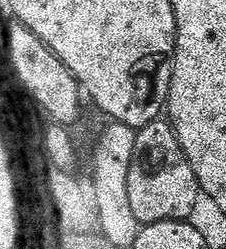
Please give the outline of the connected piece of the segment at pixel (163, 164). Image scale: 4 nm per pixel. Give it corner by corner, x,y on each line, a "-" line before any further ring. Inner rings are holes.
168,119
153,120
137,132
127,191
132,213
141,226
168,220
188,221
192,214
202,192
201,184
195,178
195,170
187,154
183,154
183,146
179,146
179,138

